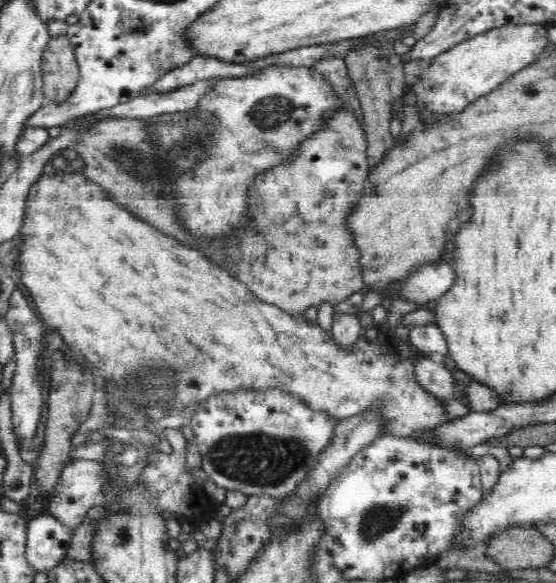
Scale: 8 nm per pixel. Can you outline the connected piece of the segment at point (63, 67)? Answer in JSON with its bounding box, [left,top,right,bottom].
[41,35,79,102]

